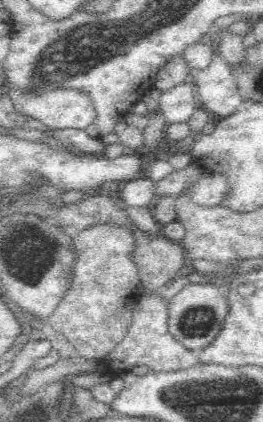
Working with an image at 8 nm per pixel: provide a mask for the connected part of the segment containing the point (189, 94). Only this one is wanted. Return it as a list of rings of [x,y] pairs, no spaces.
[[[191,81],[161,93],[161,111],[163,111],[165,121],[169,125],[187,123],[197,111],[195,99],[197,99],[197,93]]]

